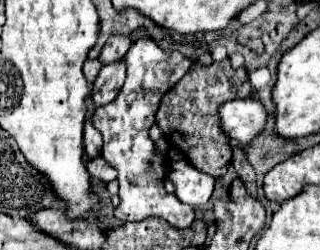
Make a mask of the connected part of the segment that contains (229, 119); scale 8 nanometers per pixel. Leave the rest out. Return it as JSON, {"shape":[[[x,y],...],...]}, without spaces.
{"shape":[[[254,97],[222,103],[218,117],[222,133],[240,145],[248,145],[266,125],[266,111]]]}

